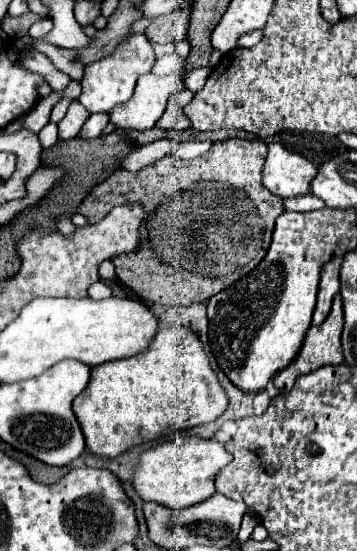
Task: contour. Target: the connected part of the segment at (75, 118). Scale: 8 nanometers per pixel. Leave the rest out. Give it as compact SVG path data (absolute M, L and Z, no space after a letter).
M73 101L71 103L73 107L69 107L67 115L59 121L59 139L71 139L71 137L77 137L81 127L85 125L87 117L89 117L89 111L85 107L81 107L79 101Z

